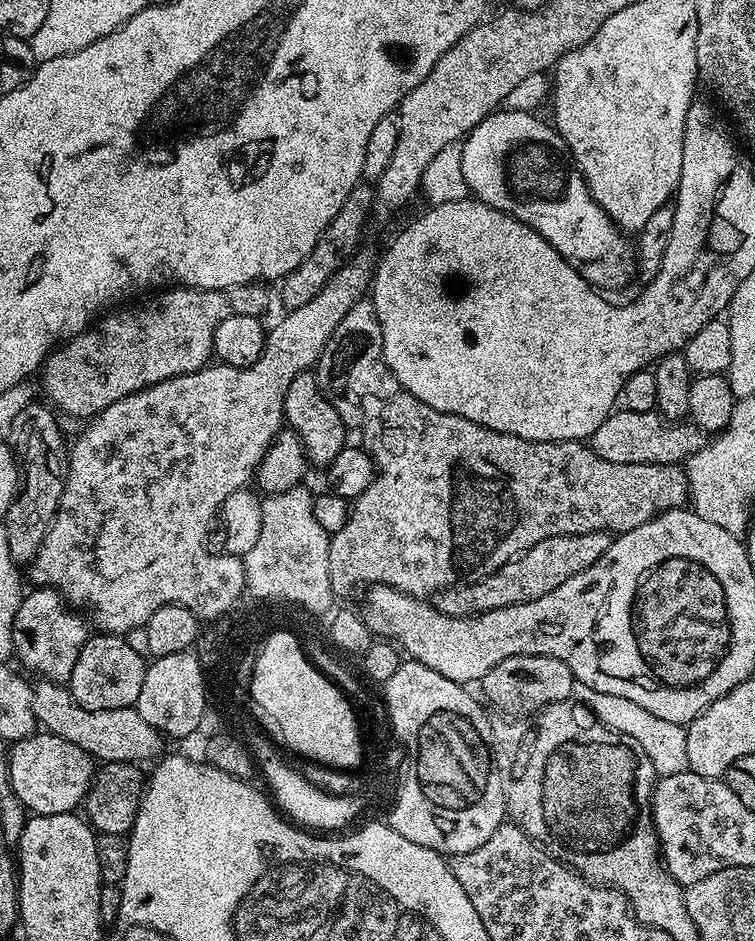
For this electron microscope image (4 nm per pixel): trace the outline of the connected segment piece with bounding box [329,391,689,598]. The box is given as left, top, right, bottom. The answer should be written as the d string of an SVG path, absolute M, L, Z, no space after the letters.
M406 391L393 396L387 401L385 408L388 409L381 416L373 415L363 429L365 430L363 447L372 455L372 460L376 463L374 482L370 482L370 486L366 486L366 490L351 505L346 526L342 526L342 530L331 533L329 576L332 589L340 598L350 595L355 588L362 587L363 589L365 586L374 584L385 584L408 596L431 598L443 588L459 585L463 580L471 582L494 574L494 570L506 566L506 562L530 550L538 542L545 540L547 536L577 536L591 532L609 534L629 532L672 508L682 508L689 503L687 474L679 464L606 462L606 458L598 458L598 454L594 454L594 450L587 443L579 440L534 442L526 438L518 438L514 434L502 434L498 430L478 426L478 422L470 422L461 416L434 410L426 406L426 402L418 402L418 398L414 398Z

